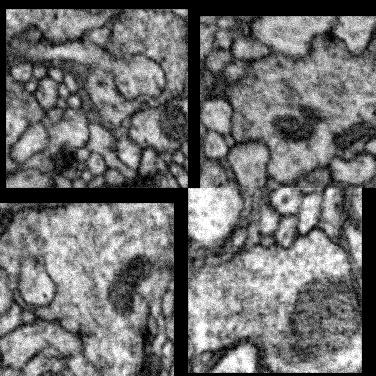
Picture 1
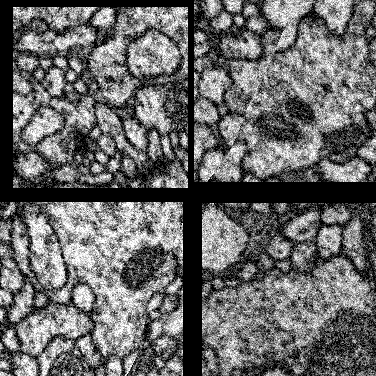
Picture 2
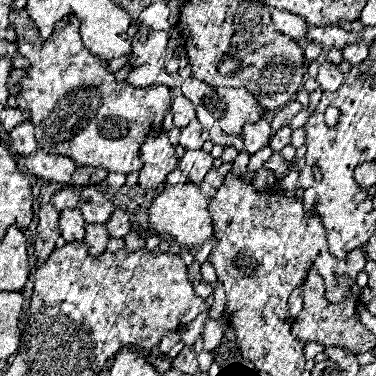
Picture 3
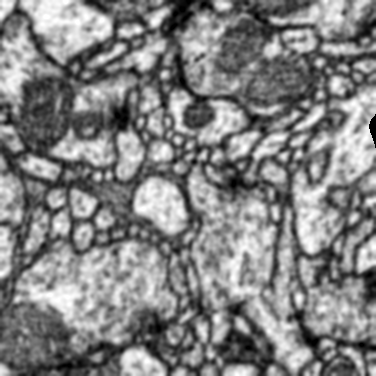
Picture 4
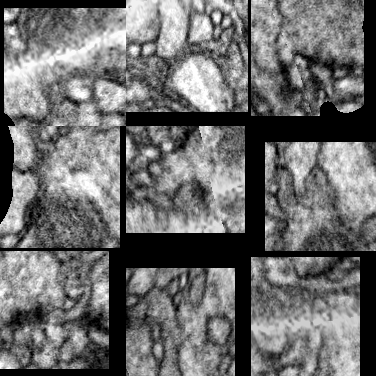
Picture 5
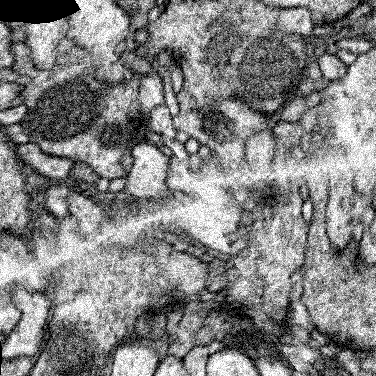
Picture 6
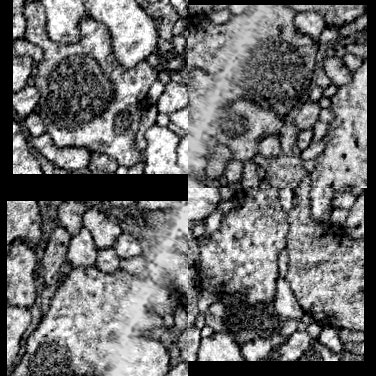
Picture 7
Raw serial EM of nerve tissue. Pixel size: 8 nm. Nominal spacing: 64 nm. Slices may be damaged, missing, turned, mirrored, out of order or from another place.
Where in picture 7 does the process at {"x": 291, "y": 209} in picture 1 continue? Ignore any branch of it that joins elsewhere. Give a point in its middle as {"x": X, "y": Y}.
{"x": 105, "y": 233}

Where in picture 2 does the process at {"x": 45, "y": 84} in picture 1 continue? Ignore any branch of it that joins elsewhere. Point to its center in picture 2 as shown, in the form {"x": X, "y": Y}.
{"x": 53, "y": 82}

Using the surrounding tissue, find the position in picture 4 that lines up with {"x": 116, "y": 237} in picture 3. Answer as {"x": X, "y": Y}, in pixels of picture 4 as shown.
{"x": 97, "y": 232}

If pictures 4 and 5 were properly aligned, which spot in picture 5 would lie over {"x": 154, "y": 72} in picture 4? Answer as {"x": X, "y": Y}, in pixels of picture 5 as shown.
{"x": 177, "y": 200}

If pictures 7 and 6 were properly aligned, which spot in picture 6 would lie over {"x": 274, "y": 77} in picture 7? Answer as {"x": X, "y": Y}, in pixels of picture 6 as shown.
{"x": 263, "y": 76}

